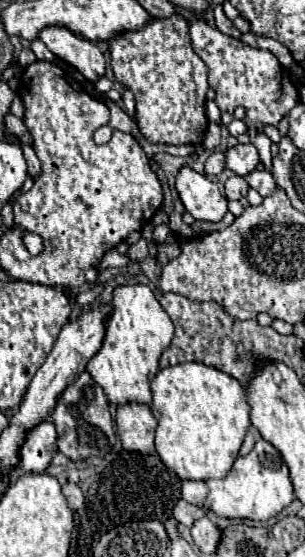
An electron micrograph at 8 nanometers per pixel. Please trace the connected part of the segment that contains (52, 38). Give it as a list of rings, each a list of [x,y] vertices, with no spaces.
[[[63,26],[45,28],[41,32],[41,40],[57,58],[75,66],[89,82],[97,82],[105,76],[105,56],[91,40],[77,38]]]

